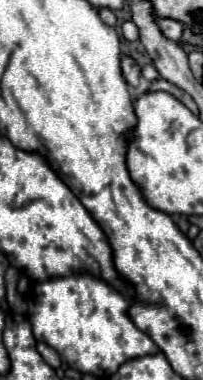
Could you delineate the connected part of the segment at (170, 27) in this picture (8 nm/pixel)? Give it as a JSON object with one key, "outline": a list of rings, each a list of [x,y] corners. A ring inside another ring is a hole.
{"outline":[[[159,19],[157,27],[171,41],[177,41],[181,37],[181,33],[183,33],[183,25],[179,21],[173,21],[173,19]]]}

